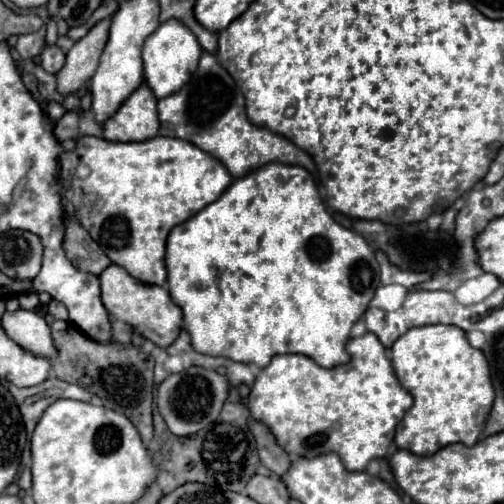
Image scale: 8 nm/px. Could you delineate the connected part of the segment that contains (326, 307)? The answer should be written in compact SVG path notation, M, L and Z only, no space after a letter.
M270 163L256 171L250 171L246 177L234 179L234 183L220 195L218 201L206 205L200 213L190 217L186 223L176 225L170 231L168 243L166 243L166 269L168 269L168 287L170 287L172 301L176 301L176 305L182 310L182 327L190 333L194 349L198 353L226 357L226 359L246 363L246 365L258 365L260 369L264 369L264 365L268 365L268 361L272 361L272 357L280 353L306 355L326 369L332 369L336 365L346 365L350 361L348 351L346 351L346 345L350 341L350 329L364 315L376 289L380 287L380 267L368 241L356 231L338 225L326 213L320 201L316 183L304 167L282 165L282 163Z

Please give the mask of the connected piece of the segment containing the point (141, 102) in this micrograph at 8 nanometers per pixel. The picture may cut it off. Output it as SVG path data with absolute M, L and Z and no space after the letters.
M142 83L104 123L104 139L114 143L154 139L160 129L156 103L158 99L154 97L154 93L148 89L148 85Z

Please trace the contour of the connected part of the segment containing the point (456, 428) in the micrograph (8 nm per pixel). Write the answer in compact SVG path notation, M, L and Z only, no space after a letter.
M456 325L412 327L392 345L392 365L402 387L414 397L414 405L408 409L408 413L402 419L402 425L398 425L396 429L394 443L398 449L406 449L414 455L430 457L438 449L450 443L464 443L464 445L478 443L494 403L494 389L492 389L490 369L484 353L468 343L466 333L460 327Z

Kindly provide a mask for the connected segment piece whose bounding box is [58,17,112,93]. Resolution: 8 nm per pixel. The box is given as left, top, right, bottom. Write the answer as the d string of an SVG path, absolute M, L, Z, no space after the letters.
M106 17L98 21L86 37L74 43L74 47L66 55L66 65L62 71L58 71L58 91L60 93L72 93L84 87L90 77L94 75L100 55L104 51L104 45L108 41L108 29L110 29L112 17Z

